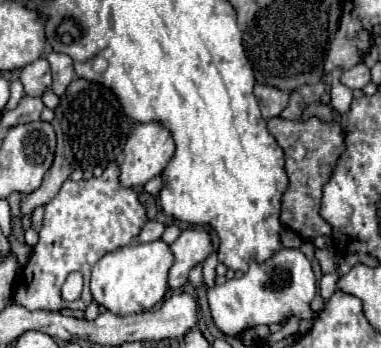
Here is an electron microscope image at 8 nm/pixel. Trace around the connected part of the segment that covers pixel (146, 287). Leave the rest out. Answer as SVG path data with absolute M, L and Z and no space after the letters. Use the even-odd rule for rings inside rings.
M131 242L103 256L91 274L93 298L113 314L137 314L155 308L167 292L167 272L173 264L173 252L167 242Z

